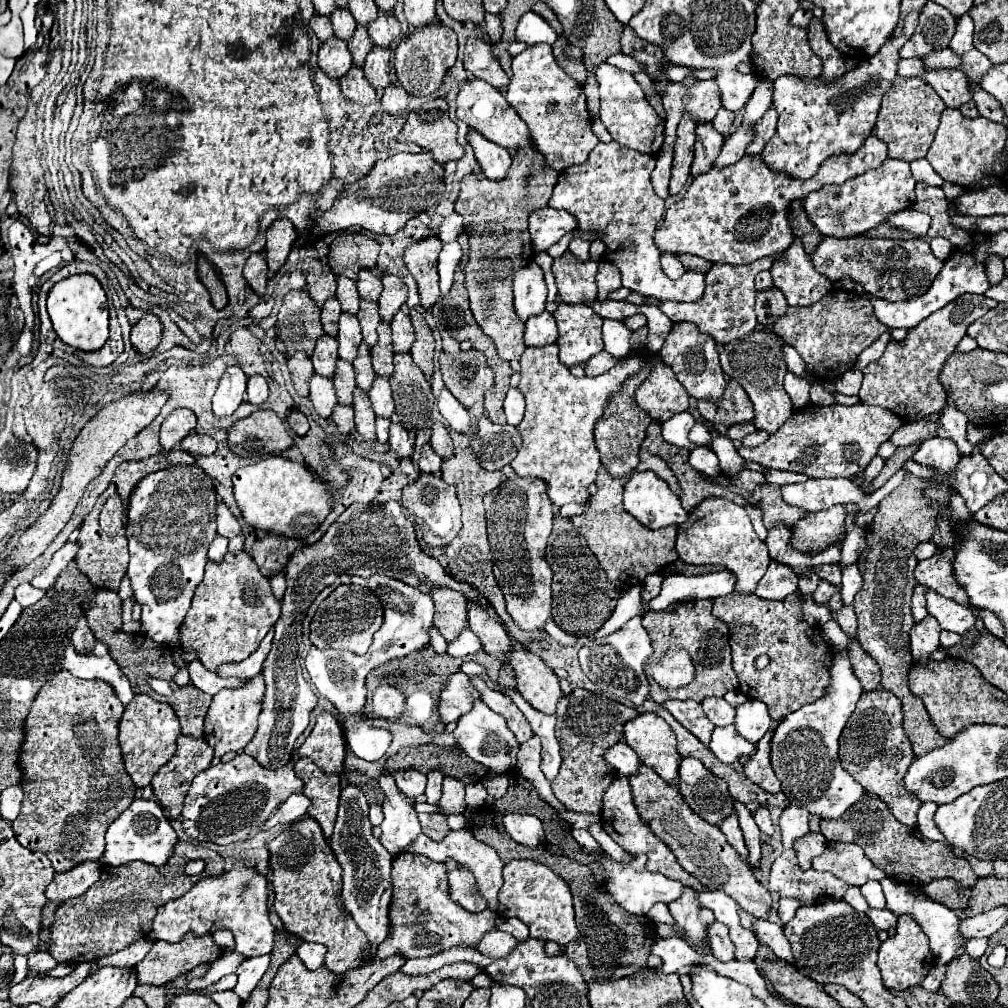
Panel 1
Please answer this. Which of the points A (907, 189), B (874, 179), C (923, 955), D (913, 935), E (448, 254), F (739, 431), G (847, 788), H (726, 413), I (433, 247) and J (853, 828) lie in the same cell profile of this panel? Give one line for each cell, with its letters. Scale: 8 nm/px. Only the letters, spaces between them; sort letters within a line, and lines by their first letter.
A B
C D
E
F
G
H
I
J

